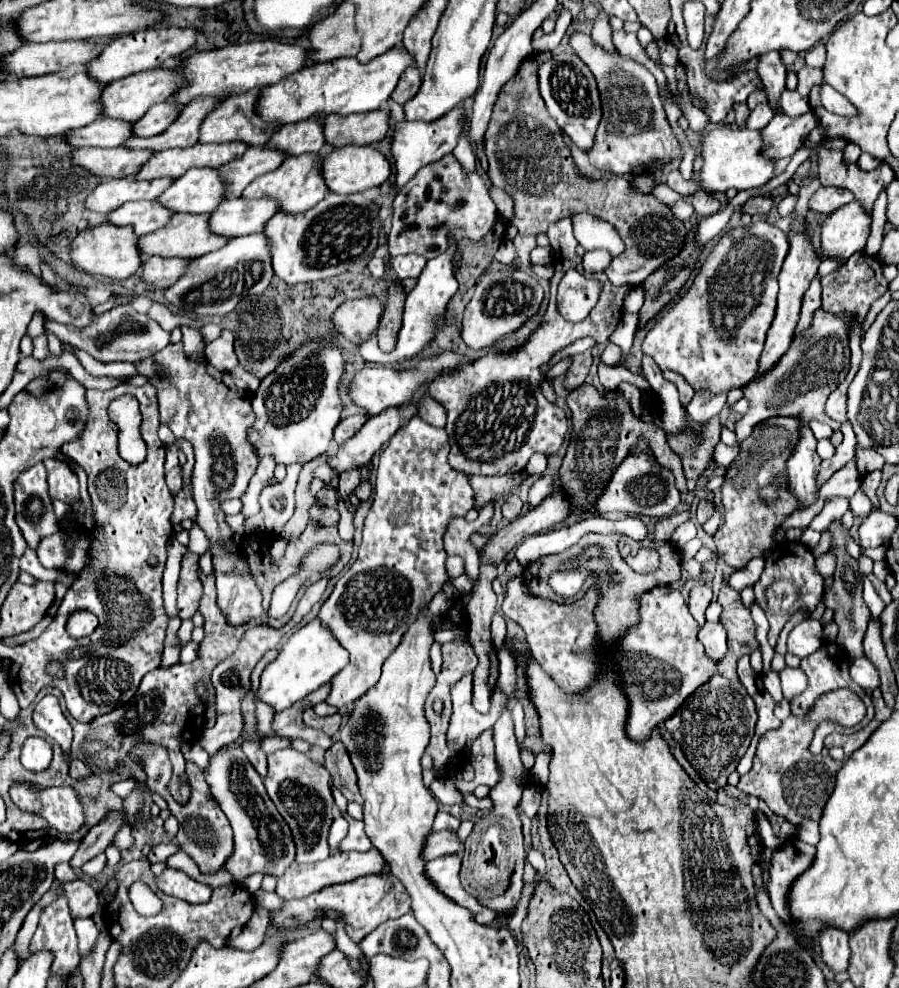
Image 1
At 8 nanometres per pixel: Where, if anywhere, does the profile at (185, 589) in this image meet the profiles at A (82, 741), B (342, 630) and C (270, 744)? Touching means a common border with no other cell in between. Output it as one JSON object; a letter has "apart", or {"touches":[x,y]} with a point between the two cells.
{"A":{"touches":[202,586]},"B":"apart","C":"apart"}

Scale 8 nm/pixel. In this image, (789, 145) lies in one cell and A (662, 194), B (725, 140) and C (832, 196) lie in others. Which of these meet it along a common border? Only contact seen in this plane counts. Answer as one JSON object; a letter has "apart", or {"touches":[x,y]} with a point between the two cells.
{"A":"apart","B":{"touches":[765,146]},"C":"apart"}

